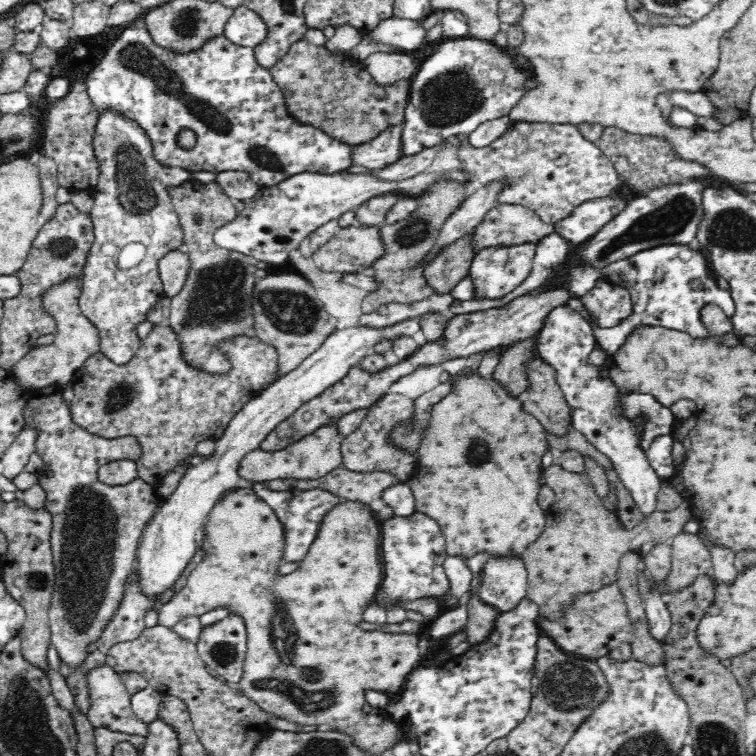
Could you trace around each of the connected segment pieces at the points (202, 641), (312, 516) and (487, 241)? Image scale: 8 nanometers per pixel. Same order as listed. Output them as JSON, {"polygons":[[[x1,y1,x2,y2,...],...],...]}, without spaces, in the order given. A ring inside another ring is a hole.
{"polygons":[[[228,614,228,616,215,624,204,627,195,645,198,654,207,666,214,672,218,672,220,676,226,678,231,684,238,684,243,675,243,664,247,651,246,629,241,618]],[[250,481,250,488,254,494,274,509,280,521,283,522,286,535,286,552,284,552,283,561,302,561,309,551,310,545,316,540,324,516,334,506,347,501,347,499,320,487,304,490,293,487,288,490,270,490,267,481]],[[496,205,474,230,474,246,477,251,482,247,498,245,515,245,516,243,533,242,536,244,543,236,554,233,554,225,544,222,533,210,520,205]]]}

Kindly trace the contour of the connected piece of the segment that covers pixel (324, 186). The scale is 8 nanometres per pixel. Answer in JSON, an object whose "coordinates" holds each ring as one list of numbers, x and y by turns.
{"coordinates":[[456,166,447,171,422,171,405,179,382,179,373,171,352,173,342,171,334,174,305,172,287,178,278,186,260,186,252,200,245,201,245,208,234,220,214,229,213,241,226,250,236,251,271,266,284,266,288,263,288,252,298,249,300,243,311,232,327,222,337,220,344,213,353,212,371,198,394,194,416,198,436,182,447,180,457,184,470,184,474,173,466,167]]}

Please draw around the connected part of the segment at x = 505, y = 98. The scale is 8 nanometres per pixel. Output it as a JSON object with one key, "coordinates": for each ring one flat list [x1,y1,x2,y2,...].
{"coordinates":[[442,37,434,53,420,64,412,76,409,105,406,107,402,124,402,151,411,155,425,148,437,145,452,135,464,135,475,126,509,116,510,111,518,104,518,100,526,94,526,82,533,79,532,70,520,68,508,48,497,46,488,39,474,37,447,38]]}

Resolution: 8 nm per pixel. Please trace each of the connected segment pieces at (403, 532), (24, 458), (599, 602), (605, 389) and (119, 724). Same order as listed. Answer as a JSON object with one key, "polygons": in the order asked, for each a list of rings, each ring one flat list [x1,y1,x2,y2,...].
{"polygons":[[[414,511,410,516,396,515,381,521,379,528,384,578,374,602,387,610,386,596,391,601,435,598,443,608,455,608,460,597,452,593,443,568,446,544,440,525,433,518]],[[25,424,16,440,1,458,4,466,3,475,6,478,11,480,13,476,23,471,30,456,36,453,36,439,38,439,38,436,39,430,37,428,31,428,29,424]],[[610,584,597,592,578,596,572,606,564,610,564,618,560,618,558,622,539,617,538,626,543,634,550,636,567,653,578,653,594,660,604,655,610,655,614,659,627,659,631,654,634,627,624,602,618,584]],[[568,305,550,312,545,320,545,326,538,334,538,344,536,344,536,349,538,349,539,353,538,356,543,362,550,364,556,370,558,384,567,400,567,404,570,406,571,422,574,429,578,430,600,452,610,457,617,478,628,489,628,492,634,499,635,508,639,510,639,513,643,516,643,520,646,520,657,509,657,494,662,478,658,476,658,473,650,465,645,451,638,446,640,423,630,423,625,416,620,416,621,410,619,410,619,404,617,404,620,396,620,388,612,383,610,377,600,377,601,368,592,366,588,362,589,355,595,348,595,340,594,335,592,335,592,329,590,329,590,323]],[[106,664,94,668,88,674,88,693,90,693,90,706,87,708,86,713,93,728,106,727,121,733,145,736,147,724,133,712,131,694,126,690,121,676,115,674,114,669]]]}

